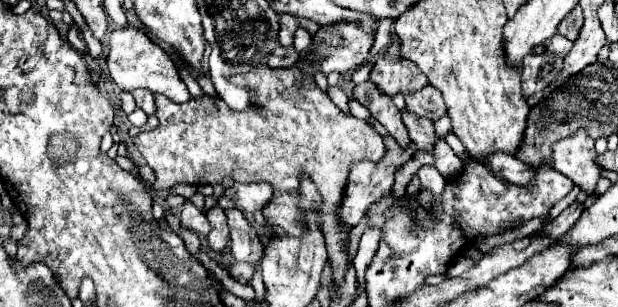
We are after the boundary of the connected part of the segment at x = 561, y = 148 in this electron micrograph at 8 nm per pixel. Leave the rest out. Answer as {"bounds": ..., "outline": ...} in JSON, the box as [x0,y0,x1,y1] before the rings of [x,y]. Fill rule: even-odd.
{"bounds":[552,129,600,195],"outline":[[[578,129],[572,137],[564,137],[552,145],[554,169],[570,177],[588,195],[594,193],[600,179],[600,169],[594,163],[596,155],[594,139],[586,133],[586,129]]]}

